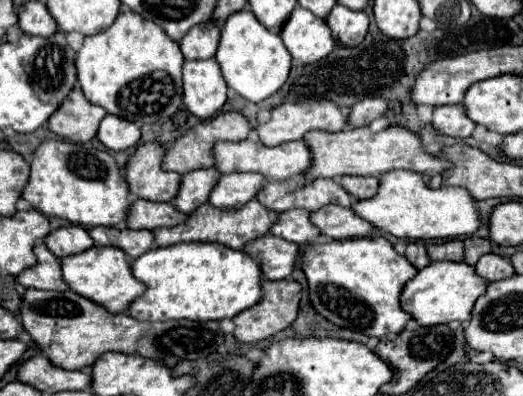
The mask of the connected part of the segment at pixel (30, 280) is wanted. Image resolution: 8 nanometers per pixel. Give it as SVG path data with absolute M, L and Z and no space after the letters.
M39 240L35 244L35 266L23 270L17 276L17 282L25 288L39 288L39 290L67 290L67 284L61 276L59 260L47 250L47 246Z

